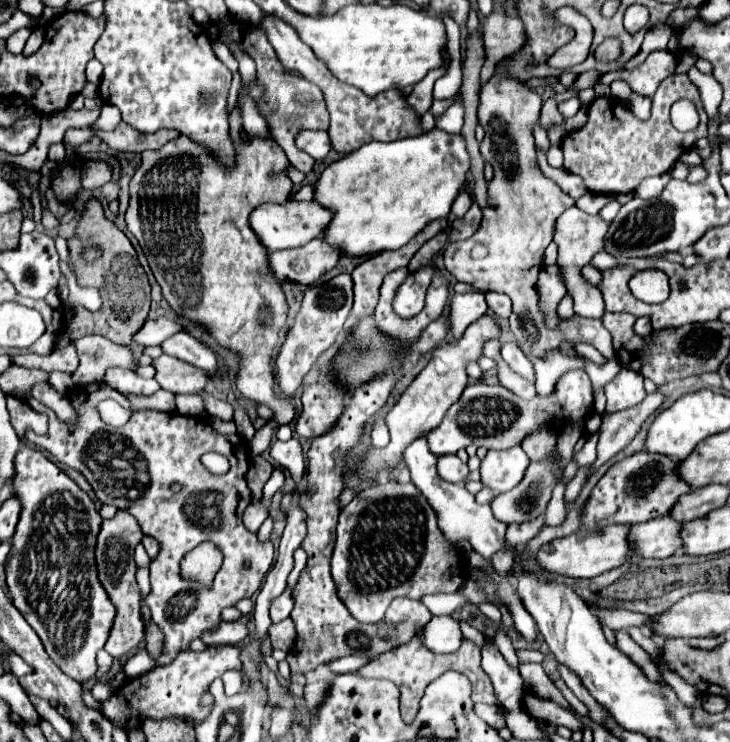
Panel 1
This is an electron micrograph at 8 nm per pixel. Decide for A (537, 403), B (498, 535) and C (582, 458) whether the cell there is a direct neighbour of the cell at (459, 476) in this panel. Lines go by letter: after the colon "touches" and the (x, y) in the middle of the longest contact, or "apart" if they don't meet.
A: touches (447, 454)
B: touches (442, 476)
C: apart

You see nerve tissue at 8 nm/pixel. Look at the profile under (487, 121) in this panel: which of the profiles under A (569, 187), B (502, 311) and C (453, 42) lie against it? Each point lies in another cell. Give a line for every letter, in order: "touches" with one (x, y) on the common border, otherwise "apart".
A: touches (551, 179)
B: touches (506, 295)
C: apart

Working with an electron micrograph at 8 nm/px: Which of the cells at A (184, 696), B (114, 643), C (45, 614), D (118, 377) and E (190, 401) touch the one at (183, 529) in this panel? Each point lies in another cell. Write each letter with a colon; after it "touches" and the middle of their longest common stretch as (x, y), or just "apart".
A: touches (177, 653)
B: touches (135, 518)
C: touches (44, 453)
D: touches (113, 387)
E: touches (188, 415)

